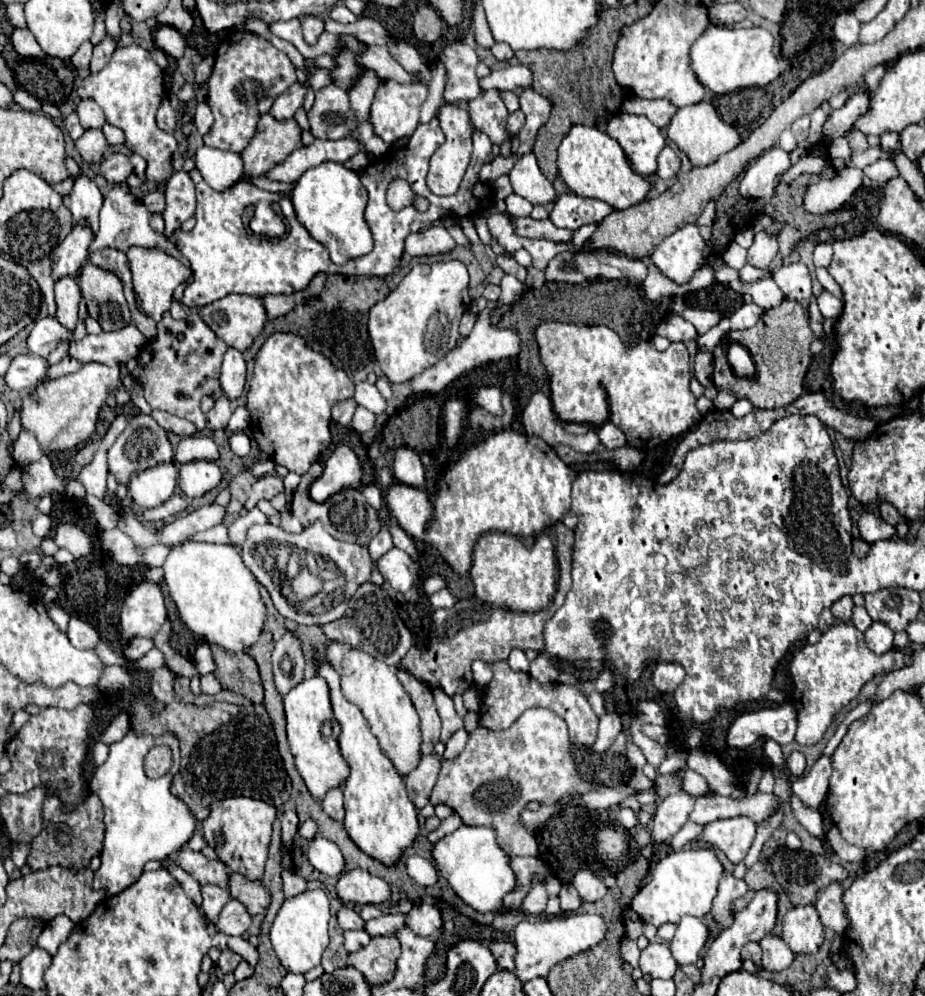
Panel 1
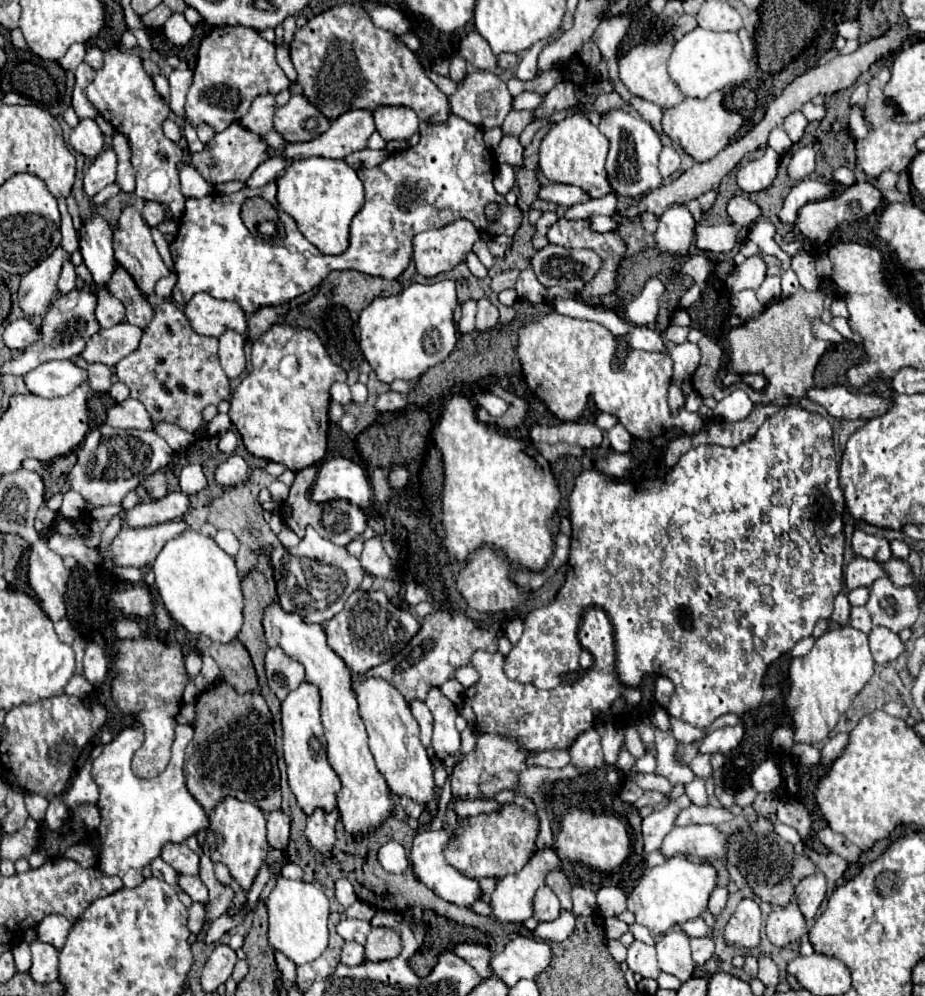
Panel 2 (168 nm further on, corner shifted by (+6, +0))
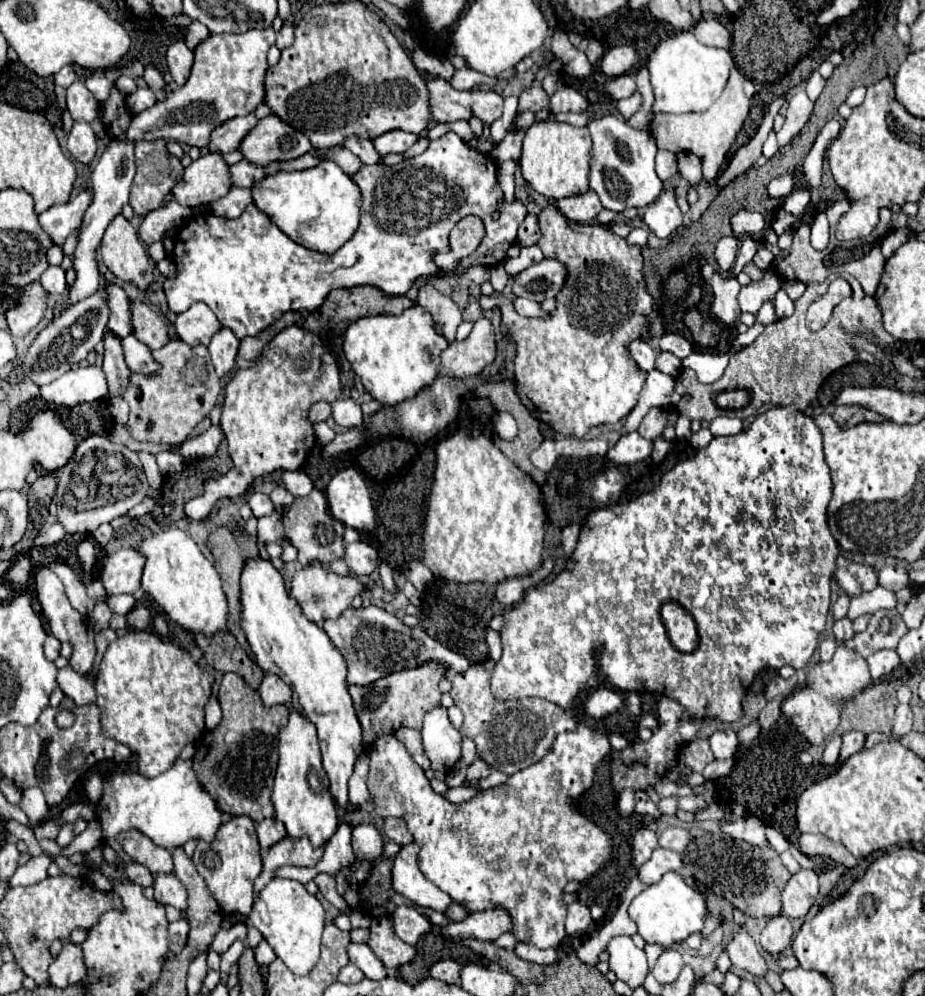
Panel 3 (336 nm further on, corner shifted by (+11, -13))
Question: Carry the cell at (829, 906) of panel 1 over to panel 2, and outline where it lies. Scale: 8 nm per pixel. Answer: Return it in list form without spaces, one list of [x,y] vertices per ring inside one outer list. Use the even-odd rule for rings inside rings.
[[[814,872],[798,882],[794,902],[798,904],[804,918],[814,918],[818,914],[824,894],[826,894],[826,878],[822,872]]]

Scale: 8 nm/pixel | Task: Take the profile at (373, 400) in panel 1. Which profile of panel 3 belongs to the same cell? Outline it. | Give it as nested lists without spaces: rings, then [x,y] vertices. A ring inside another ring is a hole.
[[[327,401],[315,403],[315,405],[311,407],[311,411],[309,411],[309,419],[311,419],[313,423],[317,423],[317,421],[327,421],[329,417],[331,417],[331,403],[327,403]]]

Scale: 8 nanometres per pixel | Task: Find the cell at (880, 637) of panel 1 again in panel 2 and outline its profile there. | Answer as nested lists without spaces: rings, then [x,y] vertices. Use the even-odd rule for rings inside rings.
[[[874,628],[870,632],[870,650],[876,664],[888,664],[904,652],[904,642],[886,628]]]

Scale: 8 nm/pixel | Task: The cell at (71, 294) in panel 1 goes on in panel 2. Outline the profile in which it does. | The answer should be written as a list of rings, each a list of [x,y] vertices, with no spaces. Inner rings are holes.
[[[68,260],[64,266],[62,266],[62,274],[60,274],[60,280],[58,280],[58,290],[62,294],[74,290],[76,286],[76,272],[74,272],[74,264]]]

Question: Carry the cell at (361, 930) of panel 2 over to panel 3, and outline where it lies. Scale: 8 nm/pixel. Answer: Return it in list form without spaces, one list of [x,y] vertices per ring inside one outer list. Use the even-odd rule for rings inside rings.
[[[351,941],[347,945],[347,955],[365,973],[365,977],[381,979],[387,975],[387,969],[383,967],[383,963],[373,955],[373,951],[365,943],[353,943]]]

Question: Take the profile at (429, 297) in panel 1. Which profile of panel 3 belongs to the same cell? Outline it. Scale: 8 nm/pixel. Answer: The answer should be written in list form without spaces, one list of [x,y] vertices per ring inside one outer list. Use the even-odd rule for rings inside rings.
[[[417,303],[401,315],[363,317],[349,325],[343,339],[343,351],[353,371],[365,389],[383,405],[397,405],[433,385],[439,375],[441,351],[447,345],[447,339],[435,329],[433,315]]]

